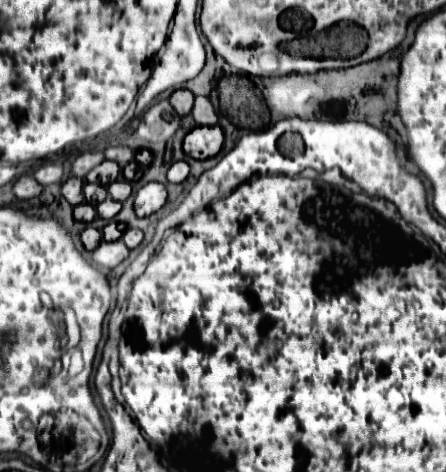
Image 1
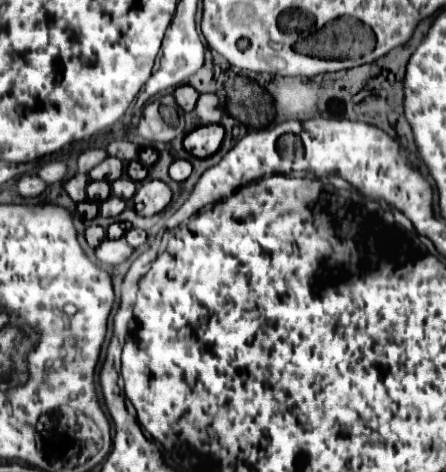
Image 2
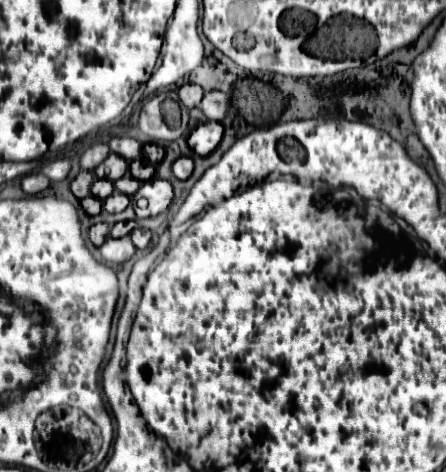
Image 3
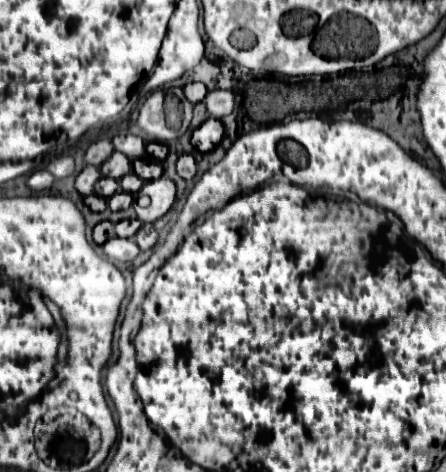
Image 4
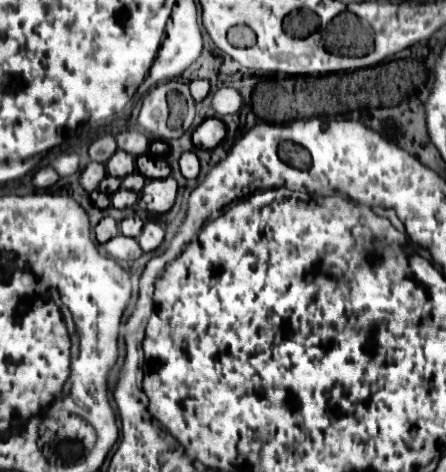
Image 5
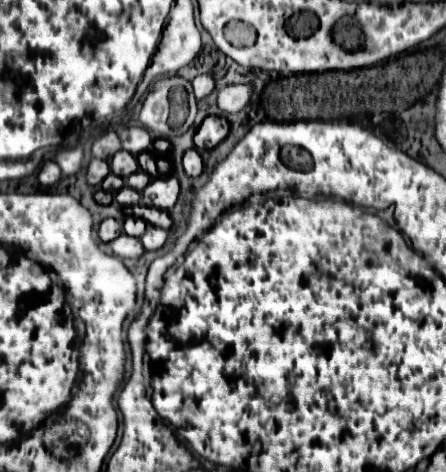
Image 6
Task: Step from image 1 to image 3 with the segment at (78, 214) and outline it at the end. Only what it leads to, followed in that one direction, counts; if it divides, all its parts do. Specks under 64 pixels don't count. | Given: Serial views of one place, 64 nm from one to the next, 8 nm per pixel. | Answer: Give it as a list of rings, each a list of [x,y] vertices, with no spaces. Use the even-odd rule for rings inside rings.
[[[94,196],[84,198],[80,204],[82,204],[82,208],[84,208],[90,216],[96,216],[96,214],[100,214],[100,212],[102,212],[102,200],[96,200]]]

